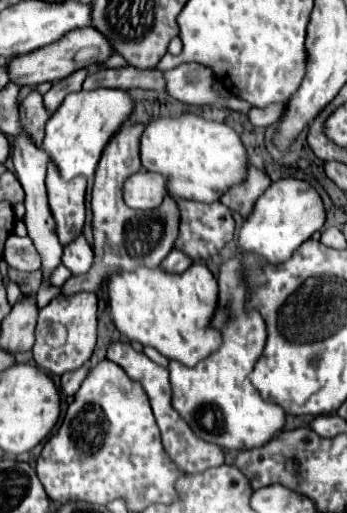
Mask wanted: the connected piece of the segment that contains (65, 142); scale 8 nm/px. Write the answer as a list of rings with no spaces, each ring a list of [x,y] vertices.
[[[95,89],[95,91],[77,91],[69,93],[59,109],[49,117],[45,127],[43,151],[55,163],[59,175],[65,181],[71,181],[79,175],[93,177],[101,151],[111,139],[111,133],[123,125],[133,109],[133,101],[123,89]]]

